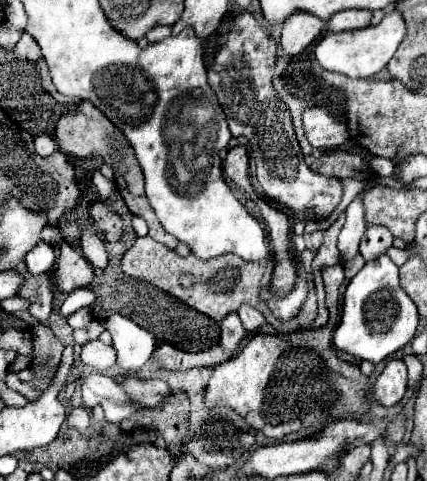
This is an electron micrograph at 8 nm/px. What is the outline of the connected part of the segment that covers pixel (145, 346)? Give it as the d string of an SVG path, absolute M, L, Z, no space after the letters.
M119 313L111 315L105 321L105 329L113 337L113 347L117 351L117 365L125 373L139 371L157 349L155 337L147 329L139 327L137 323Z

